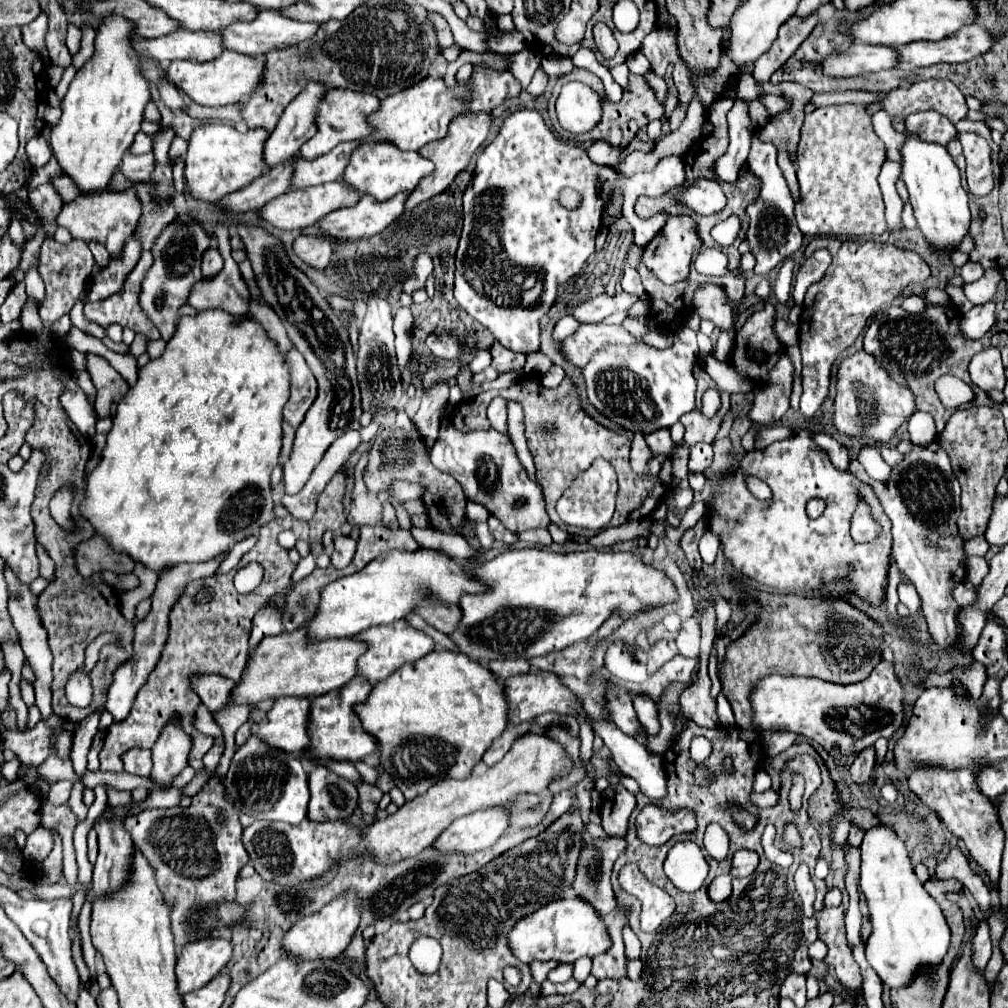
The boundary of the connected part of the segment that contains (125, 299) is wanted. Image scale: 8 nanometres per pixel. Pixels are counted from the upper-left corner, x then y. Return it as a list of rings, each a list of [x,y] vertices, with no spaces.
[[[144,251],[138,265],[132,269],[128,275],[124,287],[120,293],[110,295],[108,299],[102,299],[98,303],[86,303],[84,305],[84,315],[90,321],[100,323],[102,327],[108,327],[112,323],[120,323],[122,327],[130,327],[136,333],[148,335],[148,339],[160,339],[160,331],[150,323],[150,317],[140,307],[140,289],[142,289],[142,279],[146,271],[150,269],[152,255],[150,251]]]

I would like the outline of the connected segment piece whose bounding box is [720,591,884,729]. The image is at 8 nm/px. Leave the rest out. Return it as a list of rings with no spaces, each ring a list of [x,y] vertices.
[[[746,591],[748,597],[754,597],[758,603],[760,603],[760,615],[758,619],[750,625],[750,631],[744,631],[744,635],[740,635],[736,641],[730,641],[728,647],[726,647],[726,655],[724,655],[724,661],[720,663],[720,683],[722,683],[722,691],[728,699],[728,703],[732,705],[732,711],[736,715],[736,723],[738,727],[742,729],[756,729],[756,725],[752,723],[752,709],[750,709],[750,701],[746,699],[748,697],[748,691],[750,687],[770,675],[770,673],[784,673],[784,675],[802,675],[802,677],[818,677],[818,679],[842,679],[844,685],[848,683],[858,683],[862,679],[866,679],[870,675],[870,671],[882,661],[882,651],[880,651],[880,645],[884,643],[884,629],[882,625],[878,625],[872,617],[864,615],[862,611],[850,607],[848,601],[844,601],[842,597],[836,597],[836,599],[802,599],[802,597],[794,597],[794,595],[778,595],[778,593],[766,593],[766,591]]]

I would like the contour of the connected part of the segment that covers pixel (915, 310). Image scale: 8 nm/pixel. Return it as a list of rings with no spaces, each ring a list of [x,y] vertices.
[[[911,294],[905,297],[902,308],[913,315],[918,315],[926,309],[926,304],[921,298],[921,296],[916,294]]]

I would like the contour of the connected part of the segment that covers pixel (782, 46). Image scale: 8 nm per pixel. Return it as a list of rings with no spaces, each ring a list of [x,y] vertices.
[[[808,15],[808,17],[790,17],[782,27],[772,43],[770,51],[762,53],[756,63],[754,63],[754,79],[756,81],[768,81],[776,69],[780,69],[788,57],[800,47],[800,43],[810,35],[814,25],[818,23],[818,15]]]

